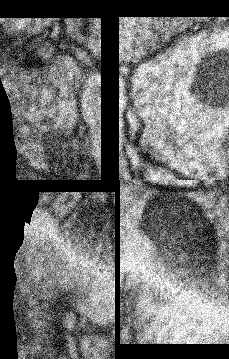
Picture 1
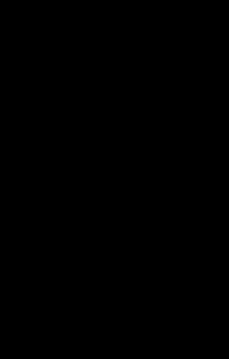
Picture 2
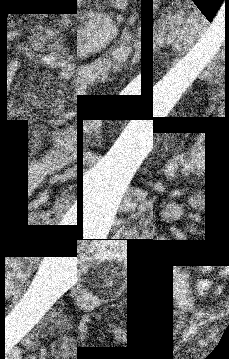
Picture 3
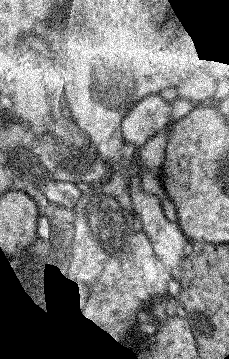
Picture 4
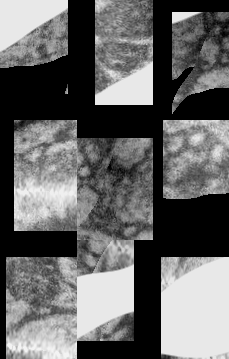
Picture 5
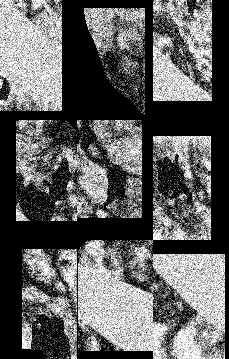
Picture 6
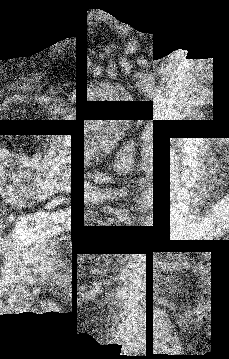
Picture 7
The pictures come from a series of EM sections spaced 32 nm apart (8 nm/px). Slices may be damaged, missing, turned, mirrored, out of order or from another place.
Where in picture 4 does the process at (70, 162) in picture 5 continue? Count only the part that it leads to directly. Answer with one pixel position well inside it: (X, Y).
(30, 108)

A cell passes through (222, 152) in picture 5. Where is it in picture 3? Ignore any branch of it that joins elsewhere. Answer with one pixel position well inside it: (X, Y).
(203, 286)

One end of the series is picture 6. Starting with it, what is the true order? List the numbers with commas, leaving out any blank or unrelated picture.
6, 4, 7, 1, 3, 5

